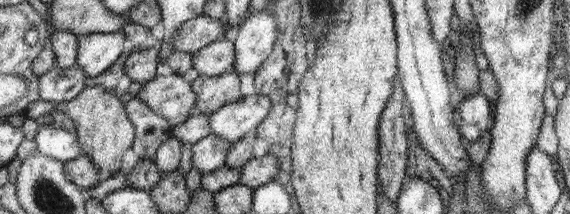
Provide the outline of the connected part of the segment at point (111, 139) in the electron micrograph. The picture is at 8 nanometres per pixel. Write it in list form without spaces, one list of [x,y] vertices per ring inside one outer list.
[[[103,86],[85,87],[73,100],[64,103],[35,101],[27,110],[29,118],[36,120],[40,116],[49,117],[55,110],[65,113],[75,123],[75,134],[82,146],[83,155],[90,157],[96,168],[107,169],[109,175],[119,173],[121,159],[125,149],[134,145],[135,127],[130,115],[126,113],[126,98],[116,97],[113,91],[107,91]]]

